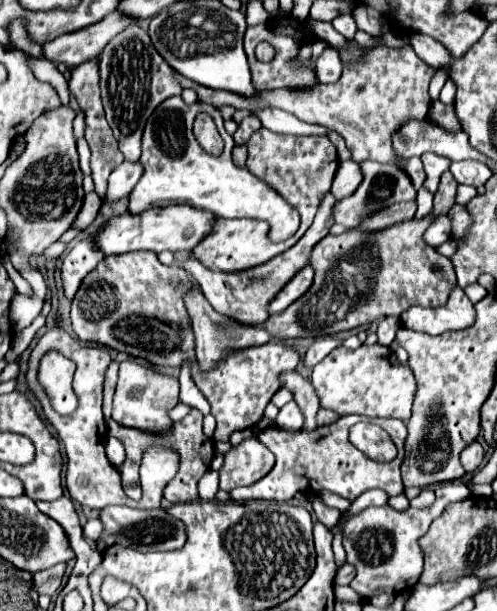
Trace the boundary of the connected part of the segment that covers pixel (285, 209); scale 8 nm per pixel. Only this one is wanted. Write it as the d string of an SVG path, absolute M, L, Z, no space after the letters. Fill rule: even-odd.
M180 96L166 98L152 112L144 128L142 158L140 158L144 166L144 174L130 194L130 212L140 214L152 206L168 206L172 202L190 204L196 208L212 210L222 218L264 220L270 224L270 238L274 242L282 242L290 238L300 226L298 212L272 186L256 178L248 168L238 168L232 162L234 146L234 139L224 130L222 116L214 106L204 102L186 104ZM200 112L212 116L220 136L224 138L224 150L216 158L208 154L192 134L194 118Z

